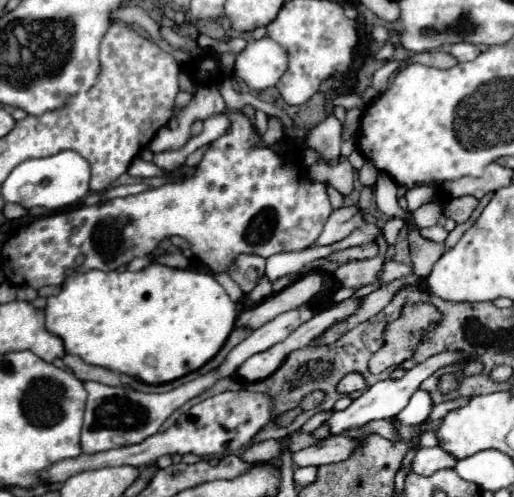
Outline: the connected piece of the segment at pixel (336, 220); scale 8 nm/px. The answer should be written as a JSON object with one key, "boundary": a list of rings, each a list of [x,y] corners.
{"boundary":[[[356,205],[354,207],[340,207],[330,215],[330,219],[324,225],[316,245],[332,245],[332,243],[348,237],[362,223],[364,223],[364,219],[362,219],[362,213]]]}

